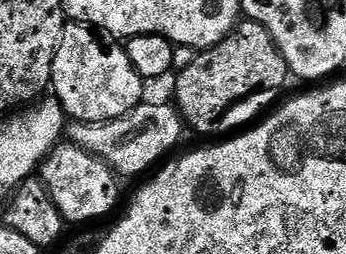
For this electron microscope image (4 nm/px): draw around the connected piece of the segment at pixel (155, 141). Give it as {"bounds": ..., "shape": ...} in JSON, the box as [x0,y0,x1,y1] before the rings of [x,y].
{"bounds":[64,101,184,177],"shape":[[[143,101],[124,117],[107,123],[71,122],[64,135],[69,142],[75,143],[89,155],[103,159],[115,175],[125,177],[142,175],[153,163],[161,164],[167,158],[165,155],[181,141],[182,131],[184,132],[184,120],[178,114],[177,106]]]}

